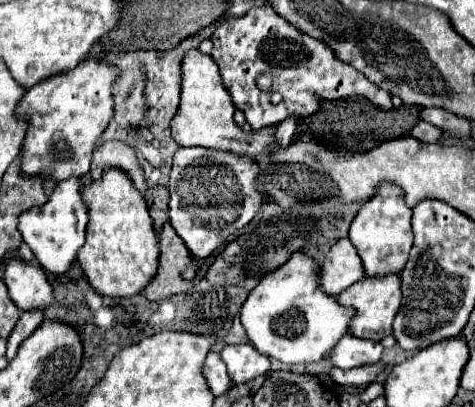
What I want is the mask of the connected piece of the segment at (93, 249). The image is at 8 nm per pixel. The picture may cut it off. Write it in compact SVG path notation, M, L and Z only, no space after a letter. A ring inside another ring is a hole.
M107 168L103 180L85 186L83 198L91 216L87 224L87 240L77 254L77 260L91 288L109 298L141 294L155 278L161 254L145 198L133 188L133 182L123 172L117 172L117 168Z

